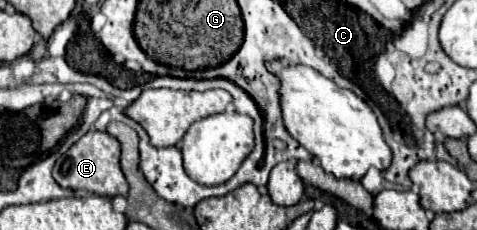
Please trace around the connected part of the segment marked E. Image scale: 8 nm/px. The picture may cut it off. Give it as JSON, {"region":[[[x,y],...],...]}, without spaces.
{"region":[[[88,131],[76,145],[72,145],[66,155],[62,155],[54,165],[54,179],[68,189],[86,189],[96,195],[116,197],[128,195],[128,181],[120,167],[120,141],[106,131]]]}

